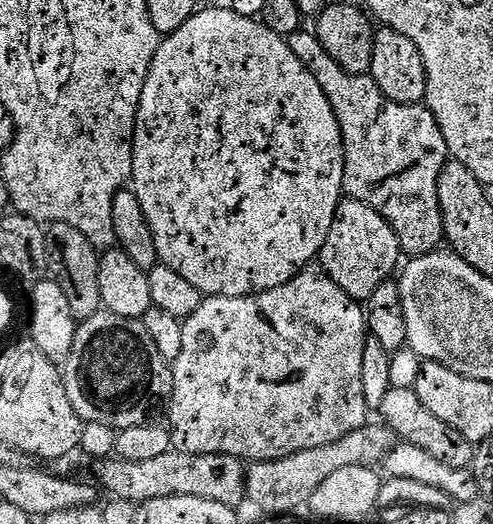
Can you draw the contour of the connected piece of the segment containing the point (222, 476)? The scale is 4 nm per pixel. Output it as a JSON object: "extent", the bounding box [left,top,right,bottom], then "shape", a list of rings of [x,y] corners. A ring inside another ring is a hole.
{"extent":[94,451,245,507],"shape":[[[169,451],[153,459],[130,461],[114,455],[102,458],[95,469],[94,480],[104,485],[111,493],[127,501],[142,503],[154,497],[193,495],[201,499],[213,499],[239,507],[245,501],[245,465],[238,457],[229,453],[181,453]]]}

